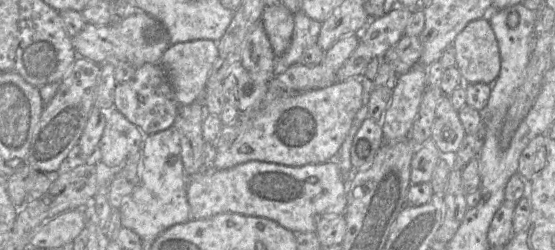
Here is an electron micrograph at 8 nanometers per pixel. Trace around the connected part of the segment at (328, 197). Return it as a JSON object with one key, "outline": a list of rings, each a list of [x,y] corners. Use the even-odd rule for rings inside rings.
{"outline":[[[334,160],[303,166],[248,161],[227,169],[193,174],[187,177],[186,190],[192,219],[206,219],[221,213],[237,213],[274,220],[292,232],[315,232],[316,216],[327,213],[344,215],[347,205],[346,180]]]}

